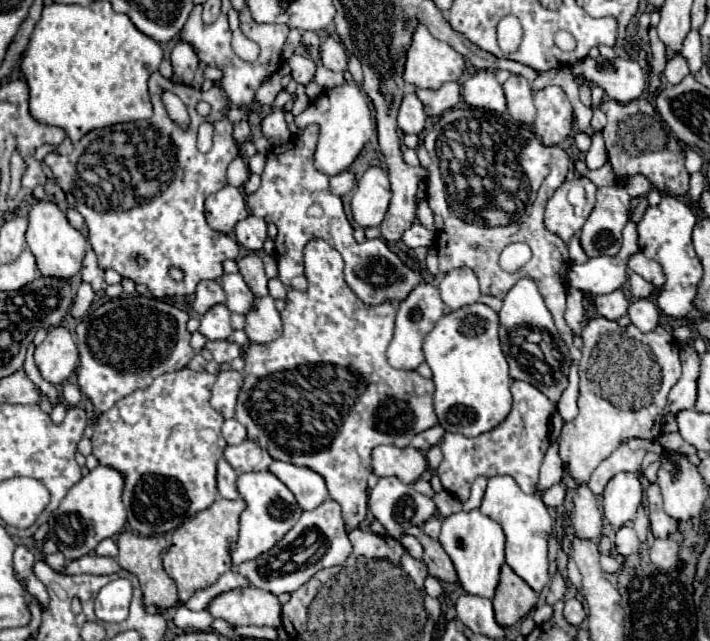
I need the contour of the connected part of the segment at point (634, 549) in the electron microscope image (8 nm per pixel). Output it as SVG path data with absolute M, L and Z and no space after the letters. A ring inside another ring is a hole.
M620 527L616 531L614 543L616 543L616 551L624 557L632 555L632 553L638 553L638 549L640 549L640 541L638 541L636 531L632 527Z

